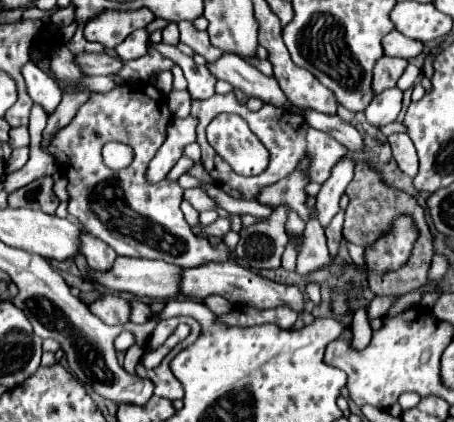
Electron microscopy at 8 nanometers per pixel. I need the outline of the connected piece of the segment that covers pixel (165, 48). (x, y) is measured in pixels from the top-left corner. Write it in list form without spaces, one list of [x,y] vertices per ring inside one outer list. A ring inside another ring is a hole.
[[[149,42],[149,48],[165,54],[165,56],[169,56],[175,64],[181,66],[181,70],[183,70],[183,74],[185,74],[185,78],[189,82],[187,90],[191,92],[193,98],[211,98],[215,94],[215,82],[217,82],[217,78],[209,72],[207,66],[197,66],[193,62],[193,58],[185,56],[173,44],[165,44],[165,42],[153,44],[153,42]]]

